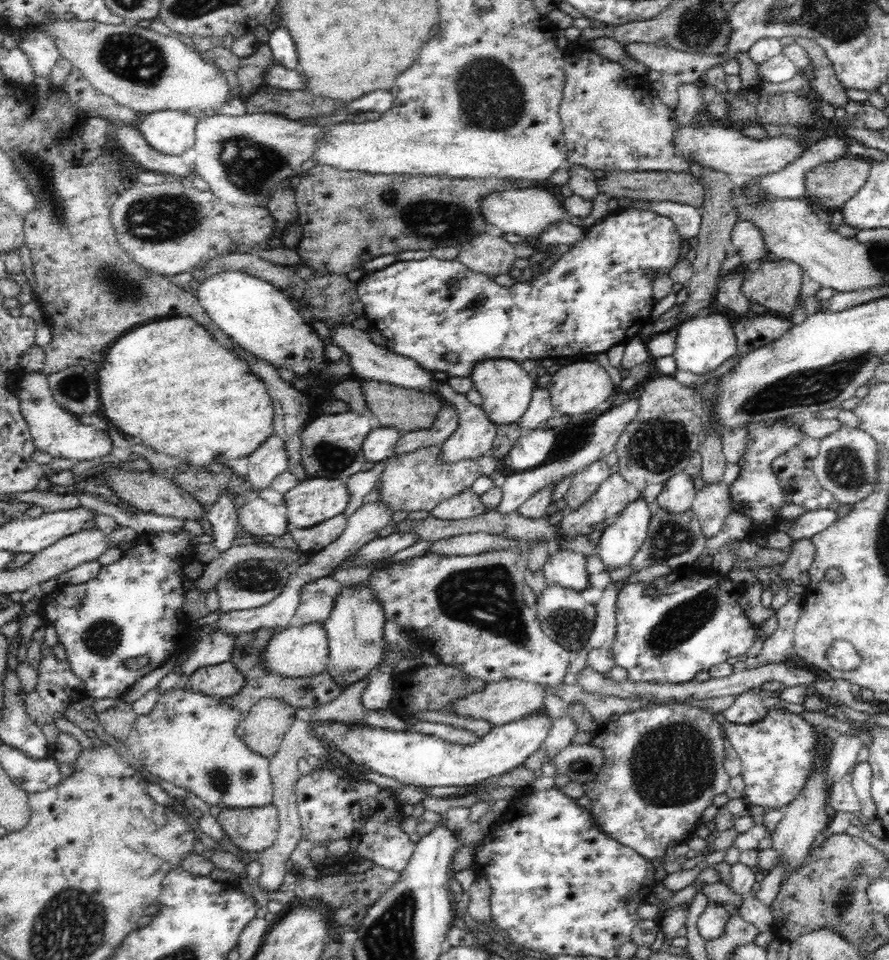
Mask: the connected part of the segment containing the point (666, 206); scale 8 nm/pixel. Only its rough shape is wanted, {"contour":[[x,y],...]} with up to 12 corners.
{"contour":[[636,201],[631,208],[668,217],[686,241],[701,227],[702,211],[678,202]]}

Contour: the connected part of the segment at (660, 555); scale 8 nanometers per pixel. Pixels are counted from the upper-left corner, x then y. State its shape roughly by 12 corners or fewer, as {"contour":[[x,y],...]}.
{"contour":[[658,506],[634,572],[692,566],[707,540],[692,510]]}

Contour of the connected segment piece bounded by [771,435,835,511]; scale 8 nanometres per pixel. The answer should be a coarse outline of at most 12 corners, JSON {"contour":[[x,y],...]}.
{"contour":[[806,435],[772,471],[787,504],[806,511],[835,502],[814,475],[819,440]]}

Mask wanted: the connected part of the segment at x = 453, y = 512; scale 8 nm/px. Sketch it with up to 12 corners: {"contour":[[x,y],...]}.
{"contour":[[470,488],[441,502],[431,516],[468,520],[486,512]]}

